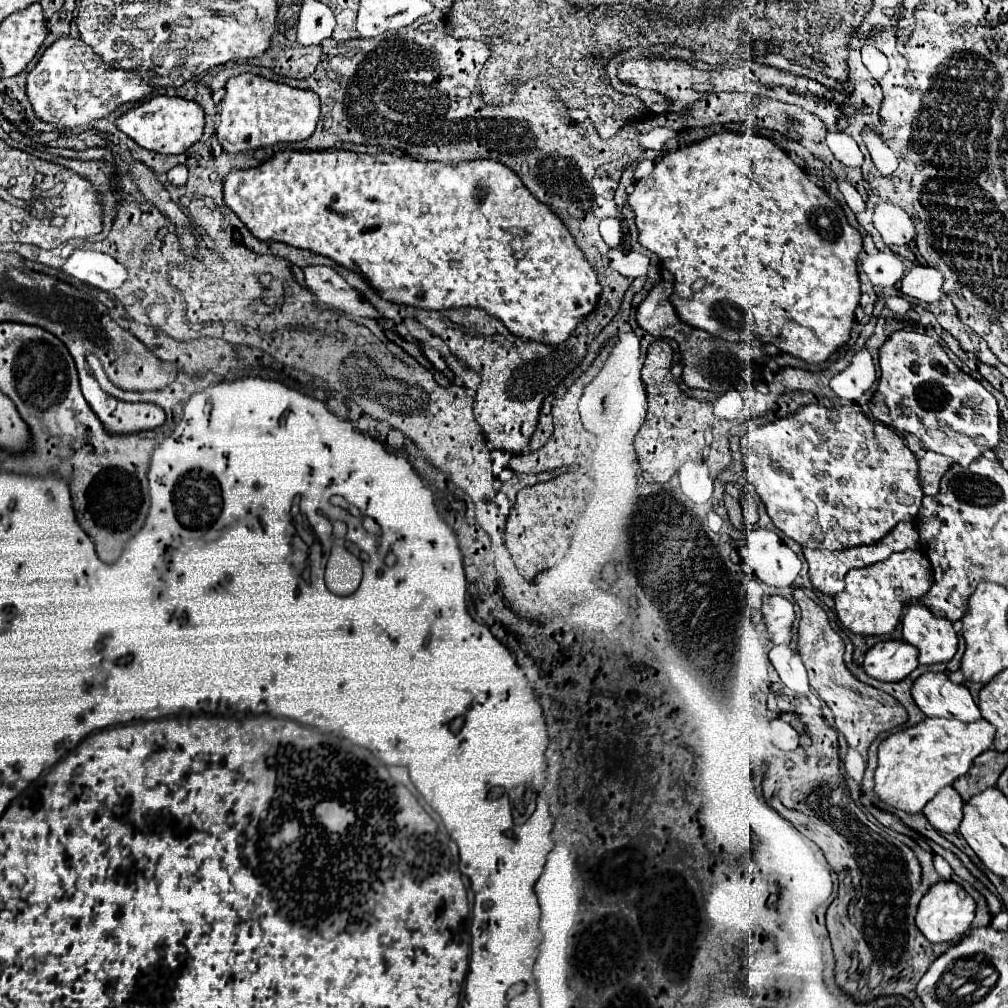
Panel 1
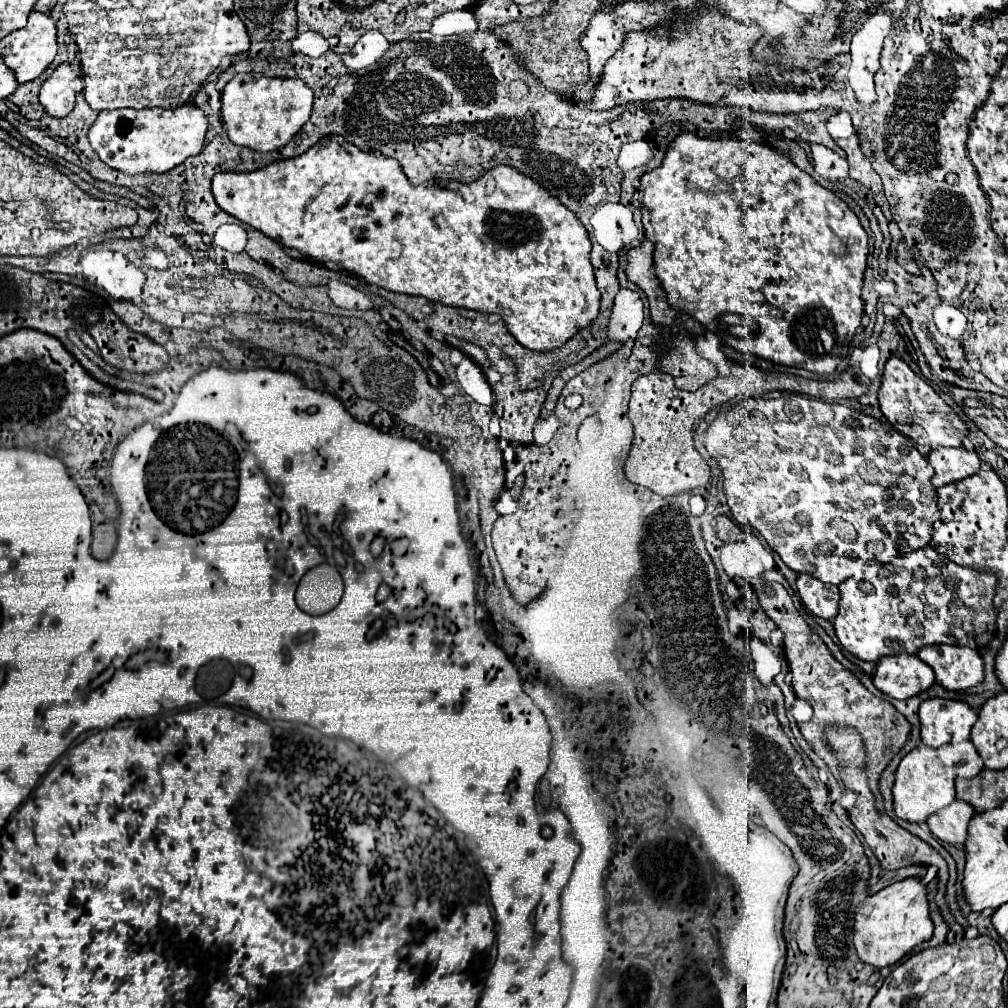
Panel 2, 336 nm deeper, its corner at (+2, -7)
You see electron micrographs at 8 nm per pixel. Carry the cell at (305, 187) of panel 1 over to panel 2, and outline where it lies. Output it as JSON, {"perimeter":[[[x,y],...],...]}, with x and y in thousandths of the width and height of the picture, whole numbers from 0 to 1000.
{"perimeter":[[[325,135],[294,157],[272,161],[252,171],[218,171],[210,177],[210,190],[212,190],[214,202],[228,214],[236,216],[238,220],[262,230],[266,236],[274,234],[282,244],[296,246],[298,250],[302,250],[304,254],[315,260],[331,260],[339,268],[361,276],[365,282],[373,282],[373,284],[379,284],[381,288],[399,290],[405,294],[421,294],[425,298],[431,298],[442,304],[456,304],[456,306],[466,306],[466,308],[474,308],[482,312],[494,312],[498,313],[500,321],[510,331],[510,335],[526,347],[542,349],[542,347],[556,345],[569,331],[581,325],[593,313],[593,308],[595,308],[595,290],[591,286],[589,264],[585,262],[585,238],[577,220],[569,214],[569,210],[565,210],[560,202],[556,202],[556,198],[548,196],[536,183],[518,175],[514,169],[506,165],[498,165],[498,163],[490,165],[480,175],[476,175],[474,179],[466,183],[423,181],[423,183],[409,185],[391,157],[375,155],[369,151],[357,151],[351,143],[343,141],[339,135]]]}

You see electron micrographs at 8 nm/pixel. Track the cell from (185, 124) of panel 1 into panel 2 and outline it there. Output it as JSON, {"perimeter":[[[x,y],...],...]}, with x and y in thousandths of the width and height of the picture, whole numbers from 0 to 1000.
{"perimeter":[[[183,103],[173,109],[115,107],[97,113],[95,121],[87,129],[87,139],[101,161],[123,173],[161,173],[181,163],[185,157],[198,153],[198,149],[202,147],[204,129],[206,117],[192,103]]]}

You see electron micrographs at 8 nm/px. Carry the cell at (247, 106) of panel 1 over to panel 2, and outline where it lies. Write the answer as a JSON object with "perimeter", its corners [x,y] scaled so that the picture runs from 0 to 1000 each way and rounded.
{"perimeter":[[[234,73],[220,89],[220,119],[226,137],[254,151],[270,151],[284,145],[308,119],[310,89],[294,77],[266,77],[260,73]]]}

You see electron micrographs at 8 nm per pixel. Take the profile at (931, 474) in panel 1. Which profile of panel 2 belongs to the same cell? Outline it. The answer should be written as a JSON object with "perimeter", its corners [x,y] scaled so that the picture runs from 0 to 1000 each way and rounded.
{"perimeter":[[[929,444],[921,450],[921,458],[927,464],[925,474],[927,484],[950,478],[958,472],[968,470],[974,464],[970,450],[958,444]]]}

